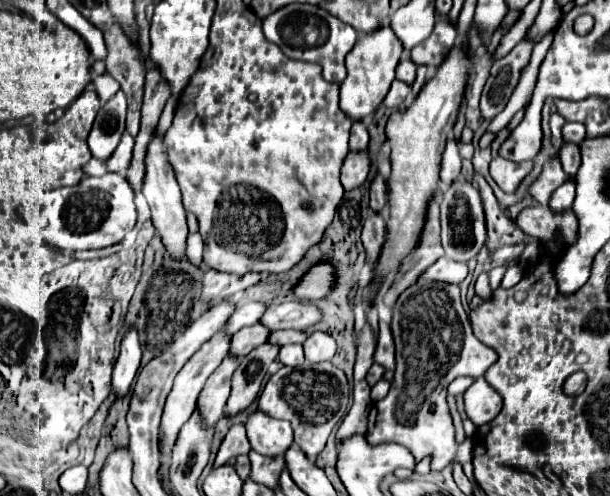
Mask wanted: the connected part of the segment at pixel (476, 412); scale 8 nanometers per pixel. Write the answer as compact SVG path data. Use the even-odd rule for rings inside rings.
M480 377L479 380L475 380L469 390L465 392L465 412L467 416L475 422L475 424L489 424L499 412L501 412L501 396L485 382L484 377Z

